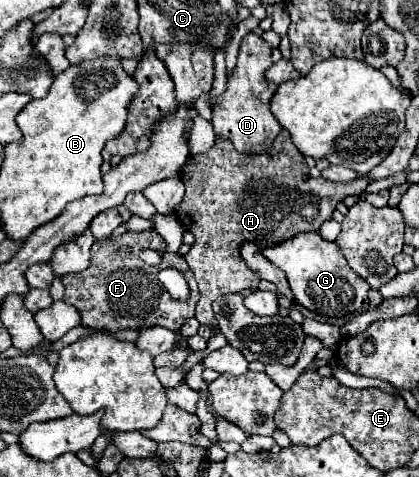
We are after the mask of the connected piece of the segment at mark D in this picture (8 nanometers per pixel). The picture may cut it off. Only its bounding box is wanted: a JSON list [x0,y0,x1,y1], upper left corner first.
[212,34,282,154]

